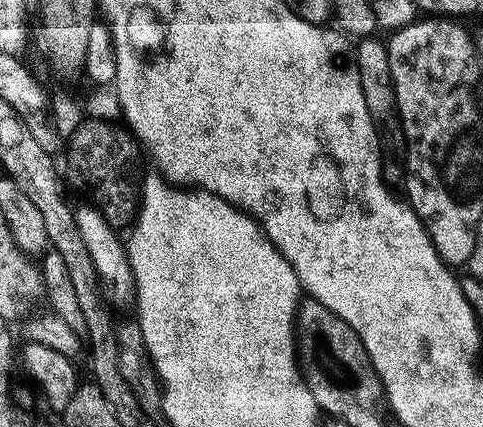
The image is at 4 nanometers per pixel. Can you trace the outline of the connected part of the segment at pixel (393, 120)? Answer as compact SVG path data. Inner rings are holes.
M361 38L355 44L355 63L359 70L359 82L363 86L363 99L367 101L367 110L371 114L377 135L381 137L381 175L386 184L400 185L403 180L403 153L405 151L405 134L401 130L401 118L397 114L397 99L391 78L389 50L384 39Z

